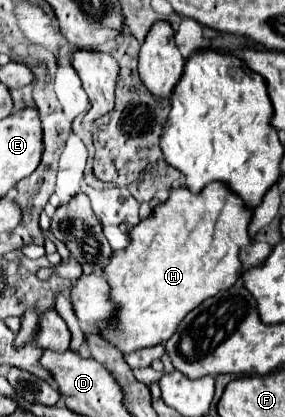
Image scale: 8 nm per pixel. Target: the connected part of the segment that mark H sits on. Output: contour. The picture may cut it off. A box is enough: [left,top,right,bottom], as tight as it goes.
[97,182,253,354]

